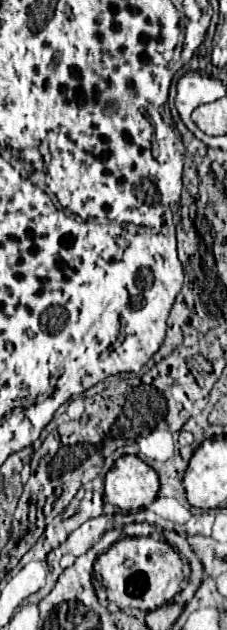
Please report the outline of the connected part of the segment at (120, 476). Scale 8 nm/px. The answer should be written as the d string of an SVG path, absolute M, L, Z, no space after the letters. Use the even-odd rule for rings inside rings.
M136 455L120 457L104 479L106 501L122 513L138 511L148 507L158 491L158 473Z

